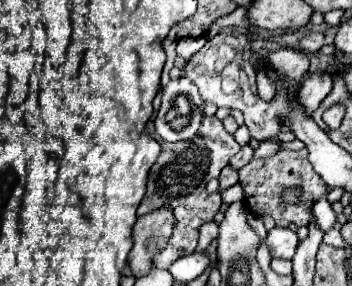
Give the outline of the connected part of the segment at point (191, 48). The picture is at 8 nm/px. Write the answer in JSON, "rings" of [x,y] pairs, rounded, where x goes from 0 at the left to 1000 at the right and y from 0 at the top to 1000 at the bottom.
{"rings":[[[517,133],[517,140],[503,140],[503,192],[534,210],[534,196],[545,196],[545,189],[551,189],[557,175],[568,175],[580,154],[585,154],[585,133]]]}

